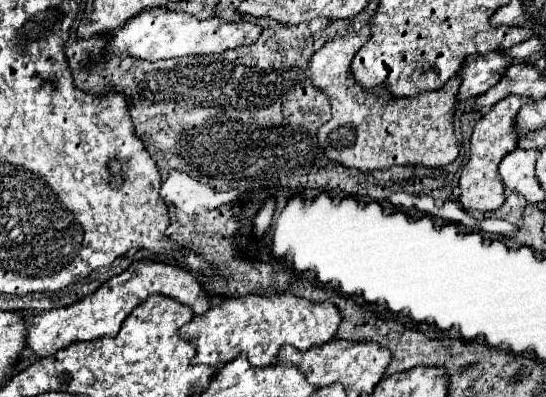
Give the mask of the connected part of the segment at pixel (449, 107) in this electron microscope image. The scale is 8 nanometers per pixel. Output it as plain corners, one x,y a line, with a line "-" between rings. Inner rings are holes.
369,31
365,35
347,35
327,41
311,59
311,81
315,87
327,93
333,119
319,129
319,143
331,161
345,167
355,167
361,171
387,169
393,165
427,165
445,167
453,163
459,155
459,143
453,129
453,115
457,103
459,77
453,77
437,91
423,91
415,97
393,97
389,91
375,89
363,91
363,87
353,79
349,71
357,51
369,41

